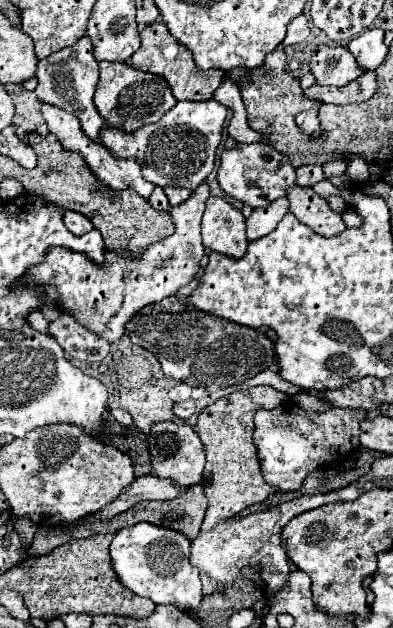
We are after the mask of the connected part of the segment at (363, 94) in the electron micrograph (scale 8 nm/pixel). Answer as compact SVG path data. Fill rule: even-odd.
M366 71L352 85L348 83L342 89L320 87L320 85L312 85L304 89L304 95L308 99L320 99L322 103L334 103L334 105L362 103L362 101L368 101L374 93L376 93L376 73L374 71Z

